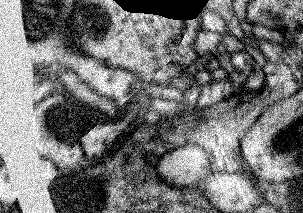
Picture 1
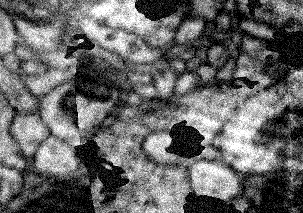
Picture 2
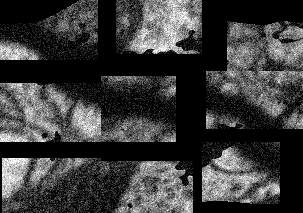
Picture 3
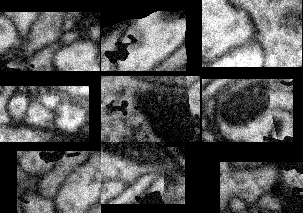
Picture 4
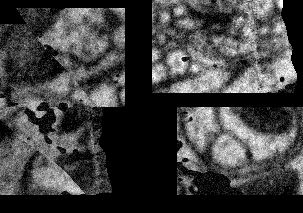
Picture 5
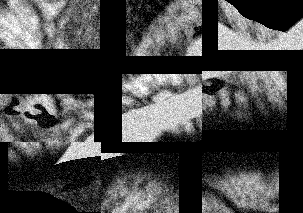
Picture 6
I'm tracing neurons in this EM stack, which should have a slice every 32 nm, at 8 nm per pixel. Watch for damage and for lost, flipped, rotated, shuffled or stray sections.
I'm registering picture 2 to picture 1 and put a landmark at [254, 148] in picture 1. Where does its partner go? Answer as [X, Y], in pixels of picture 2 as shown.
[239, 136]

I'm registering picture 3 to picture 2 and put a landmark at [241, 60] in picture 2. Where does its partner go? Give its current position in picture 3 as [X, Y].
[255, 87]

